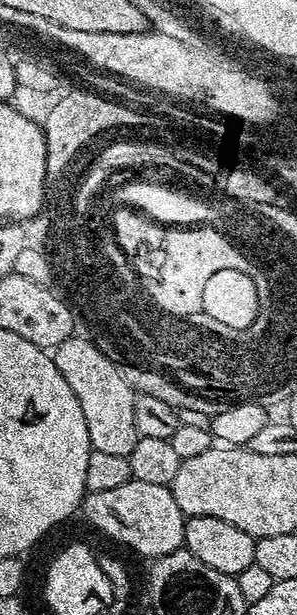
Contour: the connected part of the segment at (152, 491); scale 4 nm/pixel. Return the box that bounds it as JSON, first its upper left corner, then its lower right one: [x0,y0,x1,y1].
[81,479,185,559]

